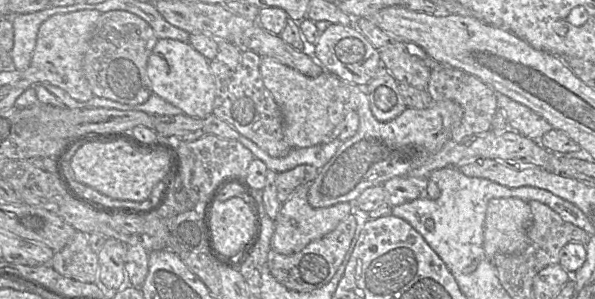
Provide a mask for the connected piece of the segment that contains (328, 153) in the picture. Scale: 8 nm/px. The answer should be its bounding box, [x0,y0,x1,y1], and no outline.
[237,135,343,173]

